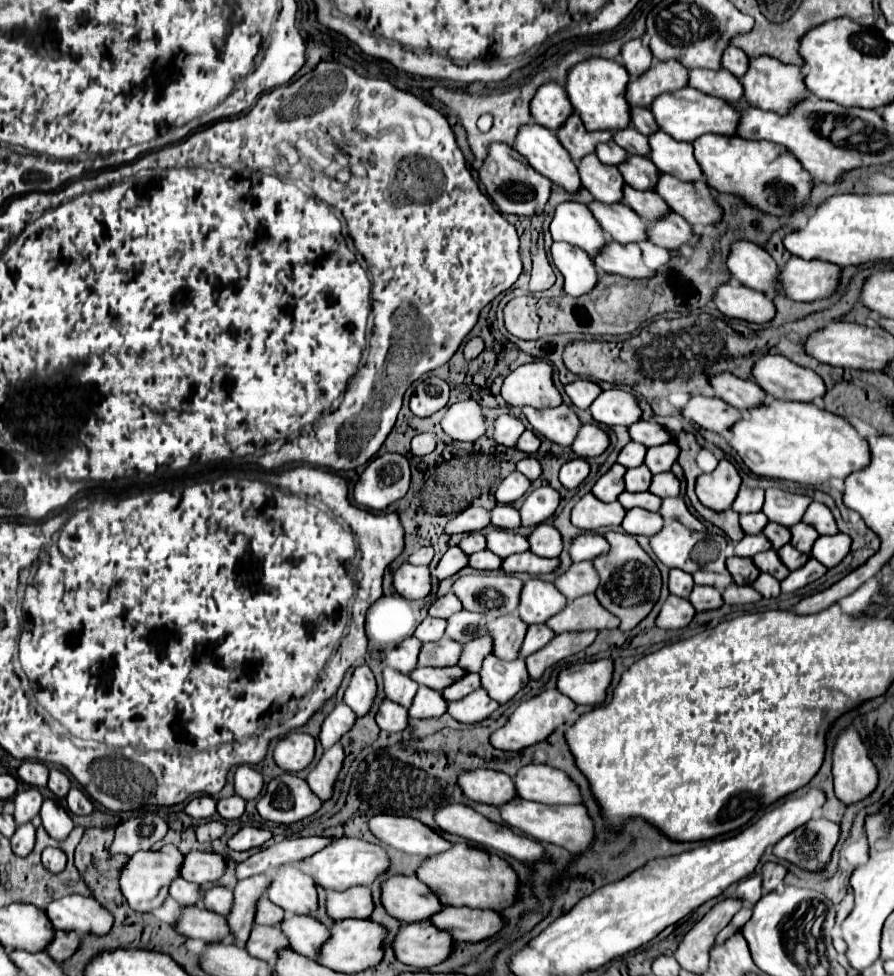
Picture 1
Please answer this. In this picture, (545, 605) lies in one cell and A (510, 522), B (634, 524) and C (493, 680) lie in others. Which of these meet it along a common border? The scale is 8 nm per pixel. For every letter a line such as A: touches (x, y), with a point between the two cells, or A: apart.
A: apart
B: apart
C: apart

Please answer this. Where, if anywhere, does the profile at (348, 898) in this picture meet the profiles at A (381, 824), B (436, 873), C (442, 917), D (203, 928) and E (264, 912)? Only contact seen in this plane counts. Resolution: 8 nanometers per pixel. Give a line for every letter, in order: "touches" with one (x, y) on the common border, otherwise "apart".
A: apart
B: apart
C: apart
D: apart
E: apart

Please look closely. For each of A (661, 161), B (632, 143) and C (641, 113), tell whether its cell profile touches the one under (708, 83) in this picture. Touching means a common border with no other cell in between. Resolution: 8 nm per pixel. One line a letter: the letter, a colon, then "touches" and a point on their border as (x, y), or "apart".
A: apart
B: apart
C: apart

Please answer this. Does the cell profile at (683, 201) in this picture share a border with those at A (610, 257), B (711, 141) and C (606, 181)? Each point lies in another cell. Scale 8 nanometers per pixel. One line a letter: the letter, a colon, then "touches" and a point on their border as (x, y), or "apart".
A: apart
B: touches (710, 187)
C: apart

